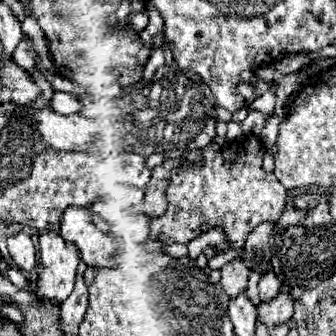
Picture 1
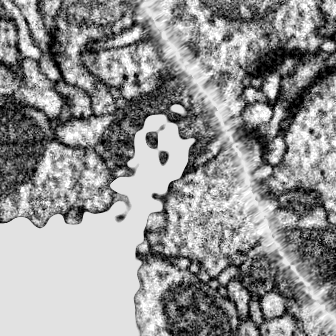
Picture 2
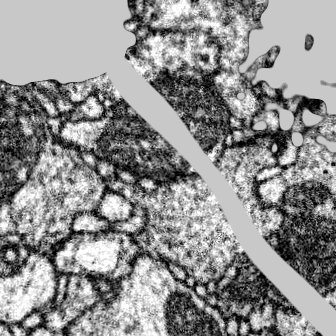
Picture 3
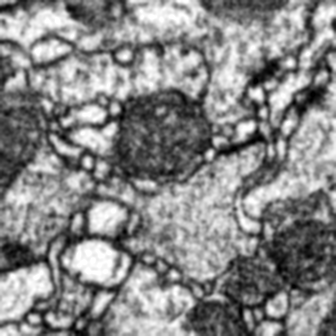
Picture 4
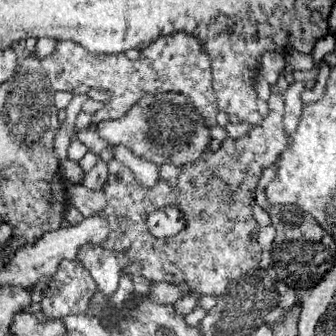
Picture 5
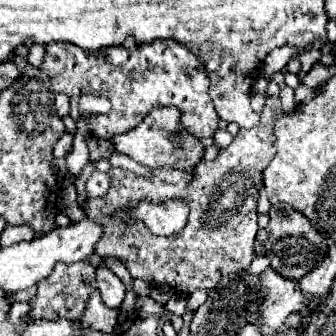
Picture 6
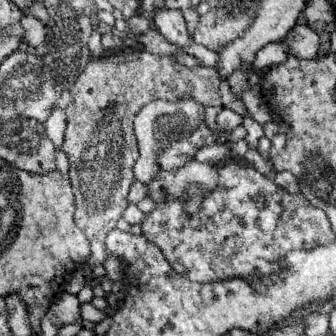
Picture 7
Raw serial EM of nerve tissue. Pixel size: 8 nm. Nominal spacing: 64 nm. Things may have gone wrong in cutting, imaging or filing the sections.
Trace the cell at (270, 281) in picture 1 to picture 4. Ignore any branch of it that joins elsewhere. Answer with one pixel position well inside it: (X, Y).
(277, 306)

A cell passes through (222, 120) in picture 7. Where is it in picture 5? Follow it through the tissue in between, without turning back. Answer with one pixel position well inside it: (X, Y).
(98, 177)

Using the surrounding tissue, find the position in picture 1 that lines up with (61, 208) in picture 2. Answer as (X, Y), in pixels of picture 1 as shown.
(60, 212)

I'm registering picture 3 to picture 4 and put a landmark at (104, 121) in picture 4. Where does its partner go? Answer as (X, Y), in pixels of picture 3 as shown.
(101, 118)

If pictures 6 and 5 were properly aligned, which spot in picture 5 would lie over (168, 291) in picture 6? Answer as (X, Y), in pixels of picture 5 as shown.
(165, 295)

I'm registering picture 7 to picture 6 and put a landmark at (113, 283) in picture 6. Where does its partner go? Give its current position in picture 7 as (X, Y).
(176, 41)

